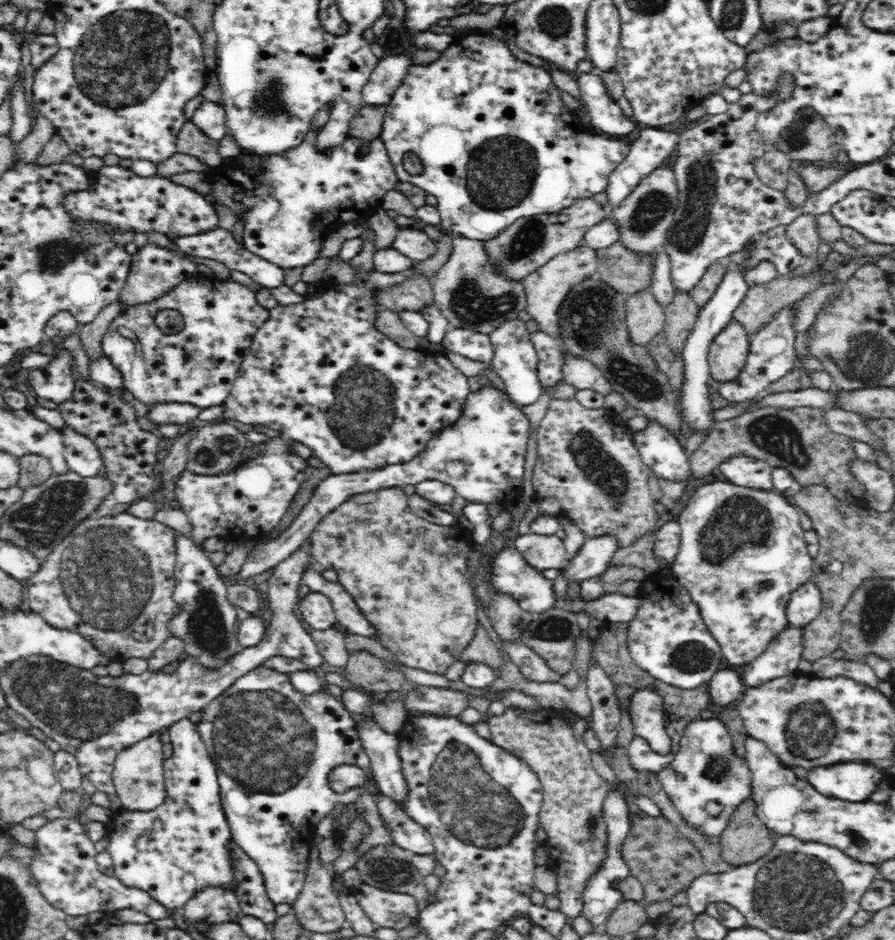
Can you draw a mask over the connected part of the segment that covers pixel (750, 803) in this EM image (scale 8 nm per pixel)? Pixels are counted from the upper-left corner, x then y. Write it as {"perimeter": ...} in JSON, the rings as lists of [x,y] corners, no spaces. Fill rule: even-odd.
{"perimeter":[[[754,799],[744,800],[732,815],[730,826],[717,841],[728,865],[737,867],[760,860],[769,854],[779,837],[776,831],[764,825],[755,810]]]}

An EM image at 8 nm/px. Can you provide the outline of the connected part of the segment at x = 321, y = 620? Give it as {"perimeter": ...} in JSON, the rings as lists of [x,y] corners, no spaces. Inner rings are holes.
{"perimeter":[[[310,592],[301,600],[300,613],[308,628],[326,630],[334,626],[335,613],[326,595]]]}

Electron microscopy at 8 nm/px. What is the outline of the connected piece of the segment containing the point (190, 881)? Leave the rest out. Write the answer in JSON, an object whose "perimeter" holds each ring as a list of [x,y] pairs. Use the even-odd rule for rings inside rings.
{"perimeter":[[[188,719],[180,720],[168,728],[168,734],[170,735],[170,743],[172,743],[173,746],[173,753],[170,758],[164,759],[163,776],[165,778],[166,793],[168,793],[166,800],[164,800],[158,808],[154,808],[154,810],[136,811],[138,818],[122,818],[122,810],[120,810],[120,812],[112,811],[112,818],[110,818],[110,822],[106,824],[106,835],[110,838],[106,849],[108,855],[112,857],[115,877],[120,880],[124,886],[144,889],[144,891],[151,893],[152,898],[156,899],[156,901],[163,904],[166,908],[169,908],[174,914],[177,914],[182,910],[184,904],[194,898],[195,895],[198,895],[200,891],[207,890],[209,887],[234,890],[234,888],[238,886],[237,858],[234,857],[234,854],[240,848],[234,844],[231,825],[228,824],[227,815],[223,809],[223,801],[220,800],[220,785],[216,774],[215,761],[213,761],[209,755],[209,745],[207,745],[203,741],[203,737],[200,736],[197,724],[192,724]]]}

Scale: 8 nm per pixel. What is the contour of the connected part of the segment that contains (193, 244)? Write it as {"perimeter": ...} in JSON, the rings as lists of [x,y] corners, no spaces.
{"perimeter":[[[218,228],[216,231],[204,232],[200,235],[178,237],[174,239],[174,242],[180,247],[181,251],[198,258],[217,260],[225,264],[231,271],[237,270],[247,274],[254,282],[257,282],[264,288],[278,288],[278,286],[284,284],[284,269],[250,252],[234,238],[232,231],[228,232],[228,230]]]}

